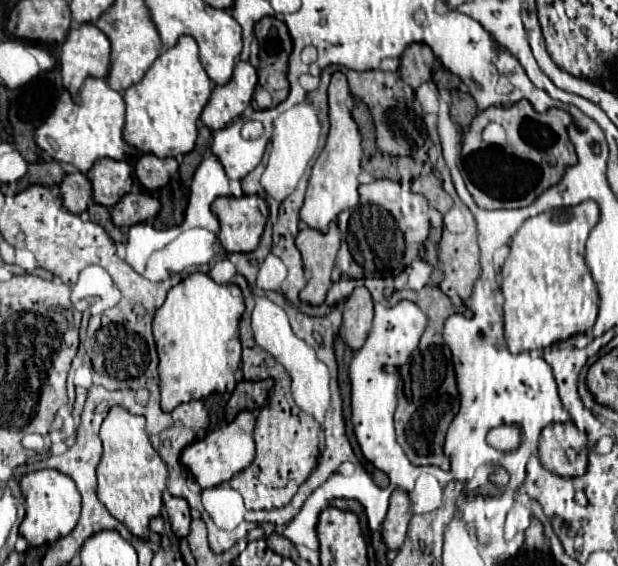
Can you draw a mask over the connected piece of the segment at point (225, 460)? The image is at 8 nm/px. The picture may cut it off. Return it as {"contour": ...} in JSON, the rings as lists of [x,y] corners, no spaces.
{"contour":[[[243,410],[225,428],[213,430],[203,440],[197,440],[191,446],[187,446],[181,454],[181,462],[191,470],[191,474],[195,476],[195,480],[201,488],[215,488],[215,486],[231,480],[235,474],[243,472],[255,460],[253,430],[255,430],[255,416],[247,410]]]}

